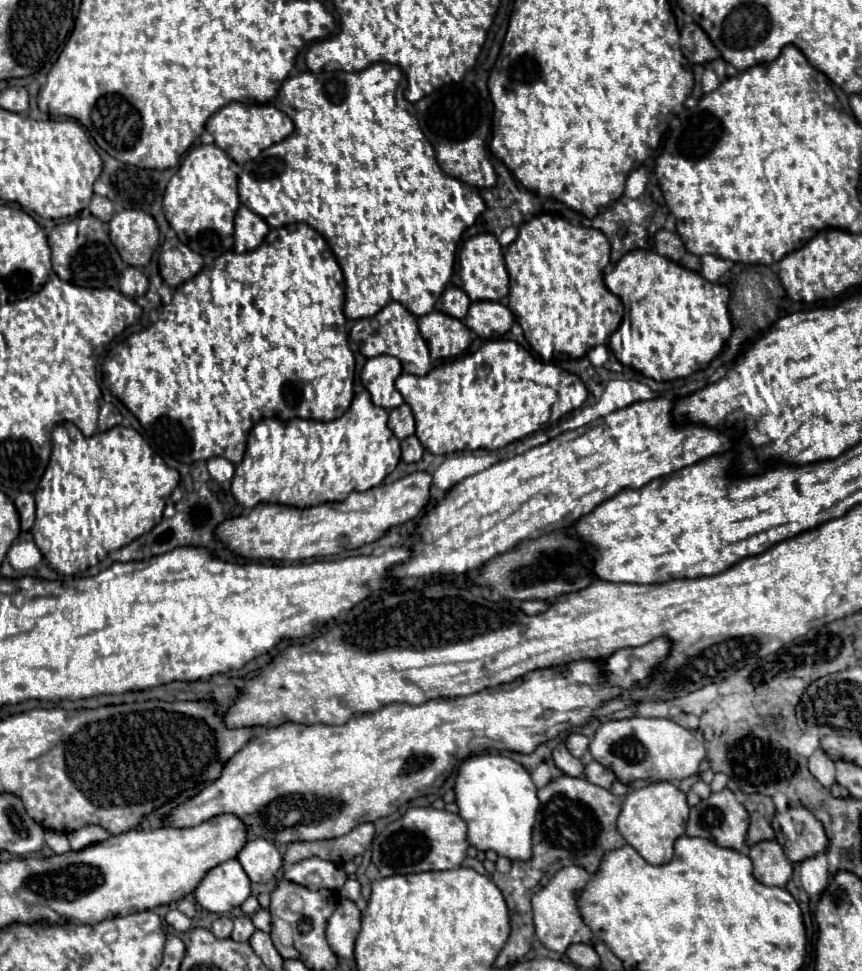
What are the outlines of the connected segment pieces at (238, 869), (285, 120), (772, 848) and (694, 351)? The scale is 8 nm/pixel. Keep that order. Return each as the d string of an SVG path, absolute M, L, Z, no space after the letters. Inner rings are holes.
M228 860L204 876L194 896L210 912L230 912L250 896L250 878L238 860Z
M230 102L210 116L210 120L206 122L206 130L214 136L216 146L220 146L234 162L246 164L248 160L254 160L264 148L290 136L294 130L294 122L282 110L270 104Z
M764 840L756 846L750 846L748 856L754 862L756 880L766 886L786 886L792 876L792 862L786 858L776 840Z
M654 250L626 252L620 258L620 262L614 266L614 270L606 274L604 282L608 290L618 294L626 306L626 315L614 332L614 336L609 339L610 350L616 352L616 358L624 366L632 366L634 370L642 372L646 378L652 378L656 382L666 382L666 380L686 378L696 370L703 370L722 352L724 344L730 338L732 324L728 312L728 298L730 298L728 288L704 280L698 272L692 272L676 264L656 254Z

